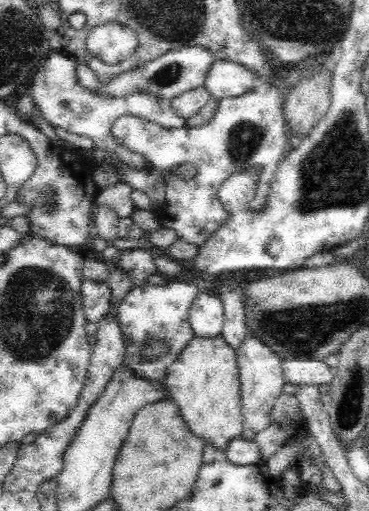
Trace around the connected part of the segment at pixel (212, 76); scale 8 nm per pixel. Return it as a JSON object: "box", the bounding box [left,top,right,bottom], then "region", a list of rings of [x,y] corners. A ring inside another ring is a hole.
{"box":[203,61,255,101],"region":[[[213,61],[207,71],[203,89],[209,93],[209,99],[223,101],[245,95],[255,85],[255,75],[251,75],[251,71],[245,71],[241,65],[229,61]]]}

